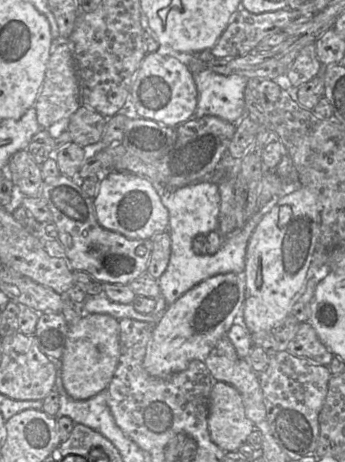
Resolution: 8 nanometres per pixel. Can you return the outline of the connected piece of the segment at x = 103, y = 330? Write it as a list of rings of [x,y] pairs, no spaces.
[[[86,313],[78,323],[70,325],[61,362],[63,385],[71,398],[74,400],[85,400],[107,389],[119,361],[119,332],[119,320],[107,314]]]

